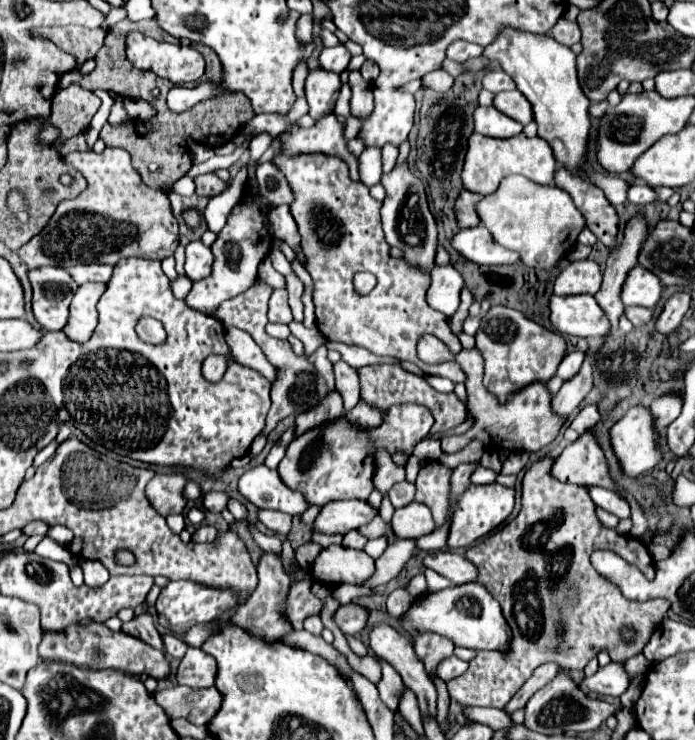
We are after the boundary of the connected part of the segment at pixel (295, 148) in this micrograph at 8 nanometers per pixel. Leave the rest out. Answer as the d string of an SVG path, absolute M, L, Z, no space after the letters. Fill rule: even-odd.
M334 113L320 119L316 127L302 129L296 125L290 125L284 131L282 137L282 149L290 155L300 153L324 153L324 155L336 155L340 159L346 159L350 163L350 175L352 179L358 179L358 159L348 151L348 141L344 137L344 125L336 119Z

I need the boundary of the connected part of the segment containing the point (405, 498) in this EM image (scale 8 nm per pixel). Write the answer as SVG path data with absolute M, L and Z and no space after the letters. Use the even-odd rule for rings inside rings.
M402 481L402 483L394 485L394 487L388 491L392 505L398 509L398 507L402 507L402 505L412 503L412 501L414 501L414 489L416 489L416 487L414 487L412 483L408 483L408 481Z

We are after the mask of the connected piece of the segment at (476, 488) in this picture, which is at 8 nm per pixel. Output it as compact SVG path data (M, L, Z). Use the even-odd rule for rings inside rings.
M490 483L490 485L470 485L460 497L452 511L450 529L448 529L448 547L450 549L462 549L472 545L476 539L484 537L492 529L496 529L514 509L514 489Z

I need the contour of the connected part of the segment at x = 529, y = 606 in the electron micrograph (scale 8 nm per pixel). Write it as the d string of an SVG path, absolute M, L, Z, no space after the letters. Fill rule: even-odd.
M552 459L536 461L524 475L522 481L522 509L512 523L506 523L502 531L490 535L482 543L470 547L466 551L466 559L478 569L478 581L486 585L486 589L498 599L502 607L502 615L506 617L512 629L512 647L510 653L500 651L478 651L478 655L470 661L470 667L460 677L446 683L448 693L460 705L480 705L480 707L498 707L502 709L514 693L522 687L526 679L532 677L534 669L544 663L556 663L562 669L582 669L590 659L594 659L600 651L608 651L612 661L626 661L638 653L642 653L648 643L652 631L662 623L670 603L663 598L656 598L644 603L628 601L622 597L619 588L610 580L596 573L590 563L590 555L598 549L614 551L630 565L638 567L646 577L654 577L654 561L648 555L644 543L628 543L626 537L616 531L608 531L600 525L594 503L582 485L560 483L550 475ZM623 627L632 628L635 635L627 643L621 638Z

